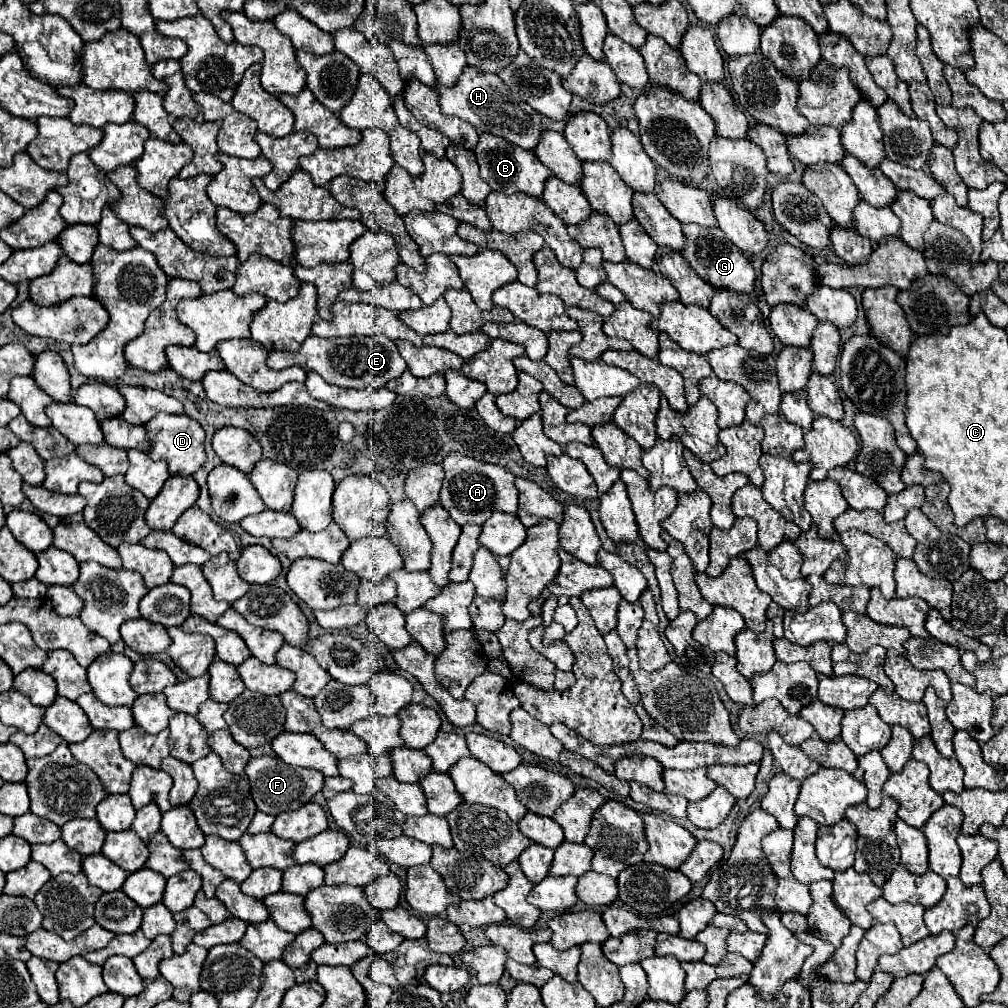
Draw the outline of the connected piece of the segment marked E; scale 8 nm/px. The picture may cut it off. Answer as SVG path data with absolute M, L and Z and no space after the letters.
M309 335L309 339L301 345L297 353L287 351L271 351L267 357L267 365L275 371L287 367L303 367L305 371L319 373L327 383L347 389L371 389L385 387L391 379L399 379L407 371L403 357L397 351L397 345L385 335L379 337L333 337L323 339L317 335Z

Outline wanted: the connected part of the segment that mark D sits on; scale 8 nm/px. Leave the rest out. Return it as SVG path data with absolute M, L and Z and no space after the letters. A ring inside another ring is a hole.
M159 413L151 421L147 421L145 427L151 441L151 459L165 459L169 463L171 475L193 475L197 469L201 469L201 465L205 463L205 431L195 419L191 419L189 415Z

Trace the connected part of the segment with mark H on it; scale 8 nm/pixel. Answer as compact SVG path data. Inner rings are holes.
M465 67L463 75L453 87L435 85L441 97L441 109L447 115L455 115L467 123L471 123L481 133L491 133L497 137L503 137L519 147L535 149L541 133L543 133L543 115L539 115L531 105L523 103L519 95L515 95L495 73L483 73L473 67Z

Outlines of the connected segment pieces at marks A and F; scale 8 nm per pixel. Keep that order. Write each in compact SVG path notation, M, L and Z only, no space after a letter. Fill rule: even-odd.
M449 453L443 461L445 479L441 487L441 505L447 509L451 519L459 525L481 525L493 511L517 513L519 491L515 491L515 475L507 469L491 463L481 463L477 459L465 457L461 453Z
M257 757L251 759L245 767L245 773L251 783L251 795L259 811L269 813L269 815L279 815L283 811L293 811L299 809L301 805L309 803L315 793L321 791L325 777L315 771L315 769L305 769L305 767L293 767L283 763L279 757Z

